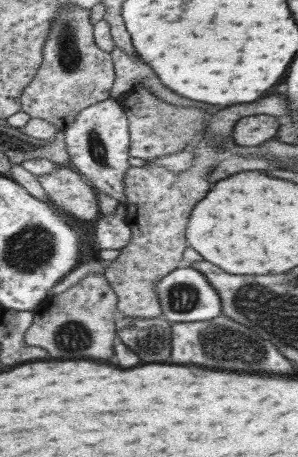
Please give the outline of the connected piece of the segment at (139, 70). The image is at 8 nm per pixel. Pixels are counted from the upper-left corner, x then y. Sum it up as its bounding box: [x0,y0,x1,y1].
[110,47,207,109]

